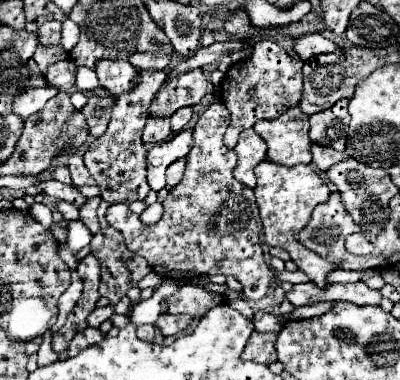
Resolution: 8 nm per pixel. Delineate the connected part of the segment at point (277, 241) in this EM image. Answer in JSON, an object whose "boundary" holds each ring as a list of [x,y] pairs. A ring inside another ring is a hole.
{"boundary":[[[260,161],[254,169],[254,175],[258,179],[258,185],[254,189],[256,201],[260,207],[260,217],[264,225],[264,241],[270,247],[282,247],[290,253],[292,261],[298,265],[300,271],[304,271],[316,287],[324,289],[330,285],[328,273],[340,269],[340,263],[332,263],[322,259],[320,255],[308,251],[304,245],[296,241],[296,233],[310,221],[310,215],[318,203],[324,203],[330,197],[330,187],[324,183],[324,179],[314,171],[312,165],[296,165],[296,167],[284,167],[272,161]]]}

